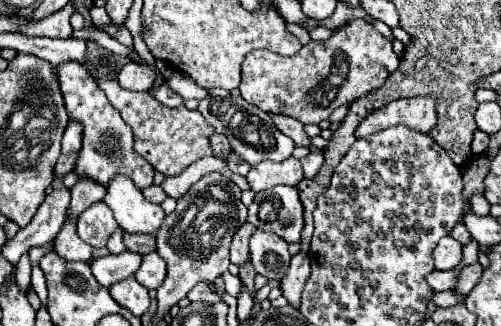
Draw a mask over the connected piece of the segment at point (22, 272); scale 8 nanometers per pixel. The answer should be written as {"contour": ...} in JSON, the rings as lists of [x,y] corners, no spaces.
{"contour":[[[25,253],[16,264],[16,280],[22,290],[28,290],[28,286],[30,286],[30,268],[32,268],[32,264],[30,264],[28,253]]]}

